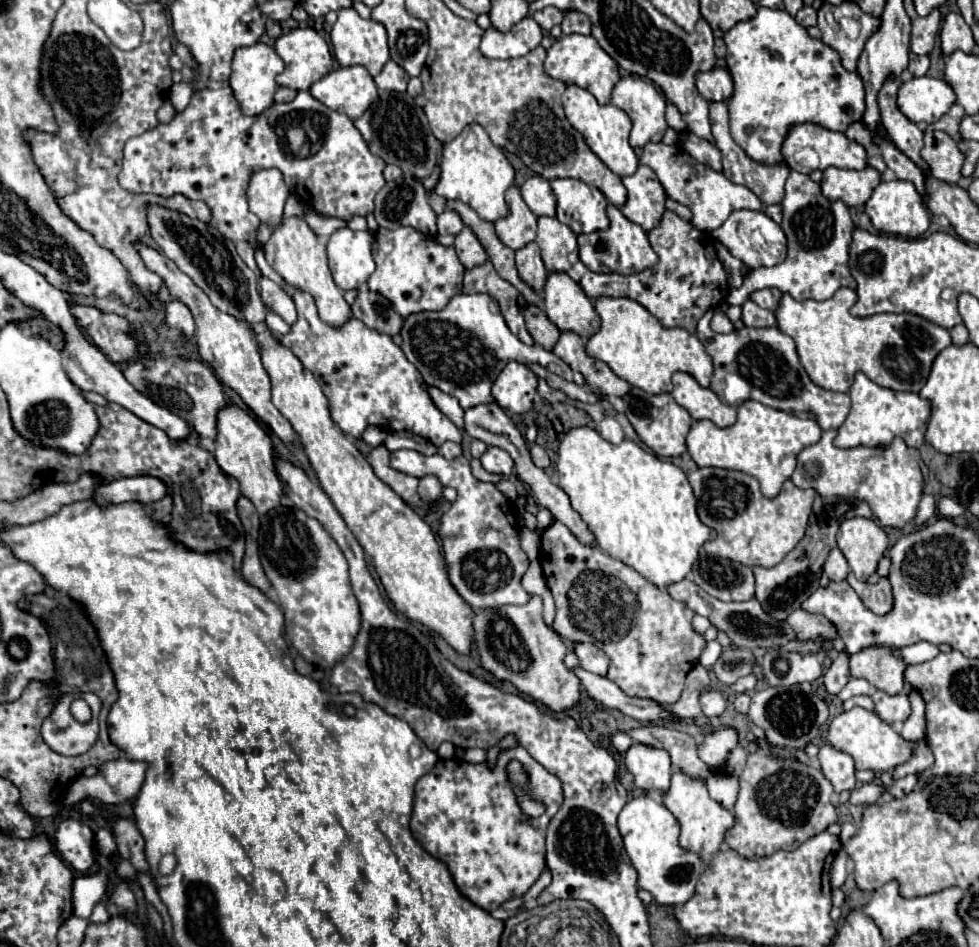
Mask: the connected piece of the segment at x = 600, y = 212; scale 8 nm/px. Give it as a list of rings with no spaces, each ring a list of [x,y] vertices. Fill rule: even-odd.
[[[552,179],[550,187],[556,195],[556,217],[560,223],[568,225],[576,235],[580,233],[592,233],[592,231],[606,231],[610,227],[610,221],[606,217],[608,199],[604,193],[592,185],[586,185],[580,179]]]

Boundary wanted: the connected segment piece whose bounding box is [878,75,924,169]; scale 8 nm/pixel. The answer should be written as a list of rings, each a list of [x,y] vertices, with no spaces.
[[[890,75],[888,81],[882,85],[878,93],[878,107],[880,107],[880,121],[886,127],[892,143],[910,157],[916,165],[924,169],[924,161],[920,161],[920,149],[924,145],[922,131],[912,123],[896,105],[896,95],[900,89],[900,79]]]

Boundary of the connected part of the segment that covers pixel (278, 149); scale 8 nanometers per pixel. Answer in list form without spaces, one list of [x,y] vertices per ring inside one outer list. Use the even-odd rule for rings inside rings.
[[[222,87],[222,89],[202,89],[202,91],[196,91],[196,93],[192,95],[190,105],[188,105],[182,113],[176,113],[176,117],[172,119],[172,123],[168,123],[168,125],[162,125],[162,123],[160,123],[156,129],[150,129],[150,131],[146,131],[146,133],[138,135],[138,137],[132,137],[132,139],[126,143],[126,147],[124,147],[124,165],[122,165],[122,171],[120,171],[120,175],[118,175],[118,177],[122,177],[122,179],[118,179],[118,181],[120,181],[120,185],[122,185],[124,189],[128,189],[130,193],[154,193],[154,195],[162,195],[162,197],[172,197],[172,195],[180,193],[180,195],[186,195],[188,199],[202,199],[202,201],[212,209],[212,221],[210,221],[210,225],[216,227],[224,237],[228,237],[230,241],[234,241],[236,251],[240,253],[240,257],[244,259],[244,263],[246,263],[250,269],[256,269],[255,251],[258,248],[256,233],[258,225],[260,225],[260,220],[249,212],[249,206],[248,203],[246,203],[246,187],[248,187],[248,175],[250,175],[250,171],[276,167],[276,169],[282,171],[288,189],[290,189],[294,195],[302,197],[302,203],[314,207],[314,209],[316,209],[318,213],[322,213],[322,215],[340,217],[340,219],[350,219],[352,215],[362,215],[362,217],[366,217],[368,213],[372,213],[372,209],[374,209],[374,197],[376,197],[376,193],[378,193],[378,191],[382,189],[382,185],[384,185],[384,177],[382,177],[384,165],[386,165],[386,163],[384,163],[380,157],[376,157],[376,155],[370,153],[368,143],[364,141],[364,137],[360,135],[360,131],[354,127],[354,123],[352,123],[348,117],[344,117],[342,113],[336,113],[336,111],[328,109],[326,105],[322,105],[320,101],[316,101],[308,91],[298,91],[296,99],[290,101],[290,103],[274,103],[274,105],[270,105],[266,111],[262,111],[260,115],[256,115],[256,117],[246,117],[246,115],[242,115],[240,103],[236,101],[232,89],[230,89],[230,87]],[[292,109],[306,109],[308,115],[312,113],[312,139],[310,139],[310,141],[312,141],[312,151],[310,151],[310,155],[304,157],[304,159],[298,159],[298,157],[294,157],[294,155],[290,153],[288,141],[286,141],[286,137],[282,135],[282,117],[288,115]]]

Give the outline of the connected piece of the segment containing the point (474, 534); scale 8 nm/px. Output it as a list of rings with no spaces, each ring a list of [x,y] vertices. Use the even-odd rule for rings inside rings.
[[[400,449],[390,457],[390,465],[396,471],[420,477],[434,475],[442,485],[454,487],[458,491],[452,509],[444,513],[440,537],[444,559],[448,565],[448,575],[456,591],[468,601],[474,609],[490,609],[500,605],[524,605],[530,601],[530,595],[522,587],[522,575],[528,569],[528,557],[520,547],[518,529],[514,527],[514,517],[510,515],[508,499],[498,491],[498,487],[490,487],[478,481],[472,475],[470,463],[466,457],[446,459],[442,455],[426,457],[418,451]],[[496,595],[496,605],[494,605]]]

